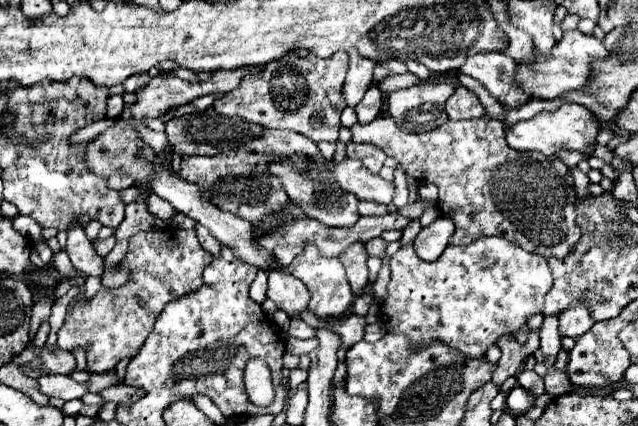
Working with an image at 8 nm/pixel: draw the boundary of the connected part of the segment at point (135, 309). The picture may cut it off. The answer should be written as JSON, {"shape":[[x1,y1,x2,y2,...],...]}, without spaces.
{"shape":[[150,229,130,237,128,253,118,263,128,269,128,281,118,289,102,287,92,299,78,295,78,301,68,309,66,321,58,331,58,347,74,351,82,347,88,359,90,373,110,373,126,359,134,357,146,341,152,319,166,303,190,295,202,287,202,271,212,261,212,255,202,249,194,229]]}

